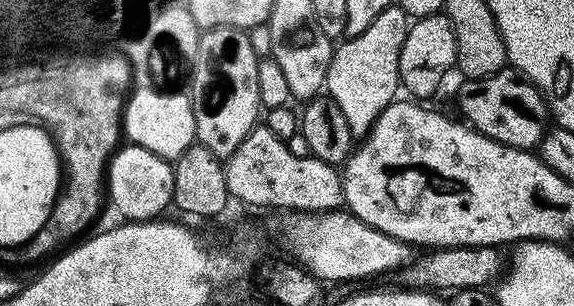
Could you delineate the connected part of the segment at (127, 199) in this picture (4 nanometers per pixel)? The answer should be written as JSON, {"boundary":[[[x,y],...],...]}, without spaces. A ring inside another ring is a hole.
{"boundary":[[[129,143],[127,147],[121,147],[108,165],[106,192],[110,197],[110,204],[124,215],[121,217],[132,222],[157,219],[161,214],[167,213],[164,211],[173,203],[173,165],[164,157],[137,144]]]}

